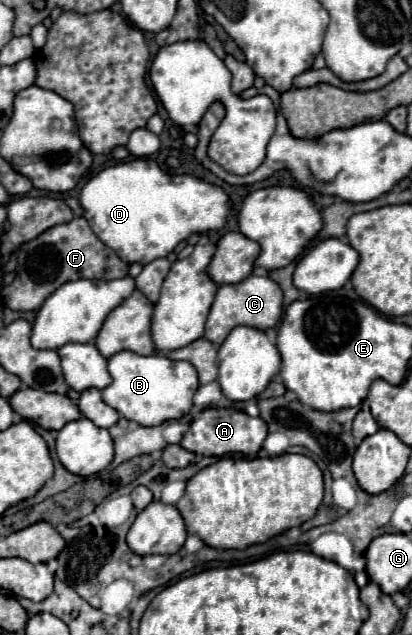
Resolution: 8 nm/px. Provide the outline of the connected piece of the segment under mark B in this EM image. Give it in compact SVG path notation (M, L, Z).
M119 351L107 359L107 369L113 383L101 391L101 397L129 421L137 421L143 427L153 427L163 421L181 419L193 407L193 395L199 381L197 371L189 361L171 361L161 353L143 357L137 353Z

